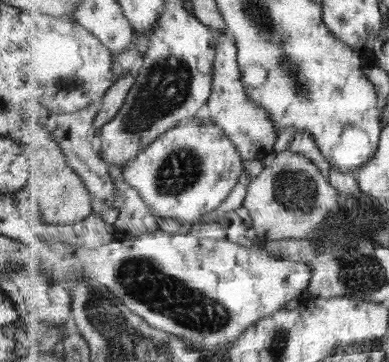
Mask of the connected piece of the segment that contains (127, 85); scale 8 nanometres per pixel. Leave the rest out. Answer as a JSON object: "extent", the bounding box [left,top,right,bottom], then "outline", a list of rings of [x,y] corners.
{"extent":[93,71,136,134],"outline":[[[136,71],[135,73],[128,72],[126,76],[122,76],[108,91],[104,99],[100,102],[96,121],[94,121],[93,134],[98,133],[102,126],[114,119],[116,114],[122,109],[131,87],[136,85]]]}

